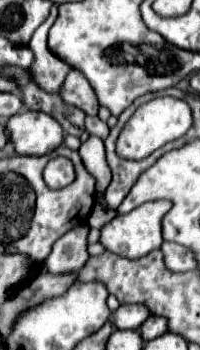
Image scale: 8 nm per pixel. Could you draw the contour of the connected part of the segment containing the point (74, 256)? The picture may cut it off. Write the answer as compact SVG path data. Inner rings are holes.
M87 225L71 229L53 243L49 257L45 259L45 265L51 273L71 273L83 269L85 261L89 259L87 231Z

